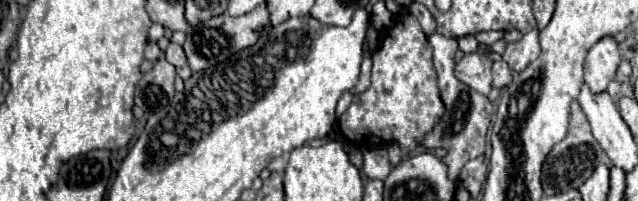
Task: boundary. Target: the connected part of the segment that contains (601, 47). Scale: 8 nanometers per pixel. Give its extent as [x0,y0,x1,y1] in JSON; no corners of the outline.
[584,36,620,94]

